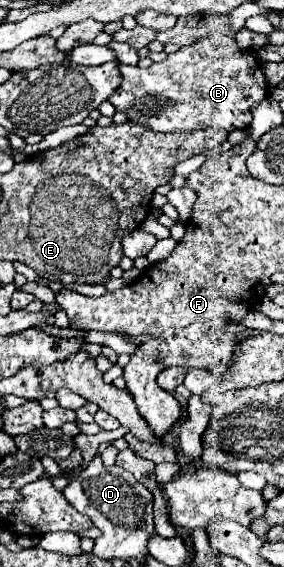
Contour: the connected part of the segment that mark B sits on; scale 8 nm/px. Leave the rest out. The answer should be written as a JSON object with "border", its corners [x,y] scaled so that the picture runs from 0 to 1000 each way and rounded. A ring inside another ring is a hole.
{"border":[[[739,63],[732,71],[697,71],[655,85],[634,85],[613,95],[592,95],[577,109],[535,113],[528,120],[493,116],[444,116],[423,113],[423,127],[437,134],[430,152],[380,173],[401,190],[472,219],[528,226],[542,233],[613,233],[613,229],[697,229],[697,226],[789,226],[789,229],[859,229],[887,215],[880,190],[915,183],[937,166],[944,152],[930,141],[930,127],[915,106],[894,88],[845,88],[817,63]]]}

